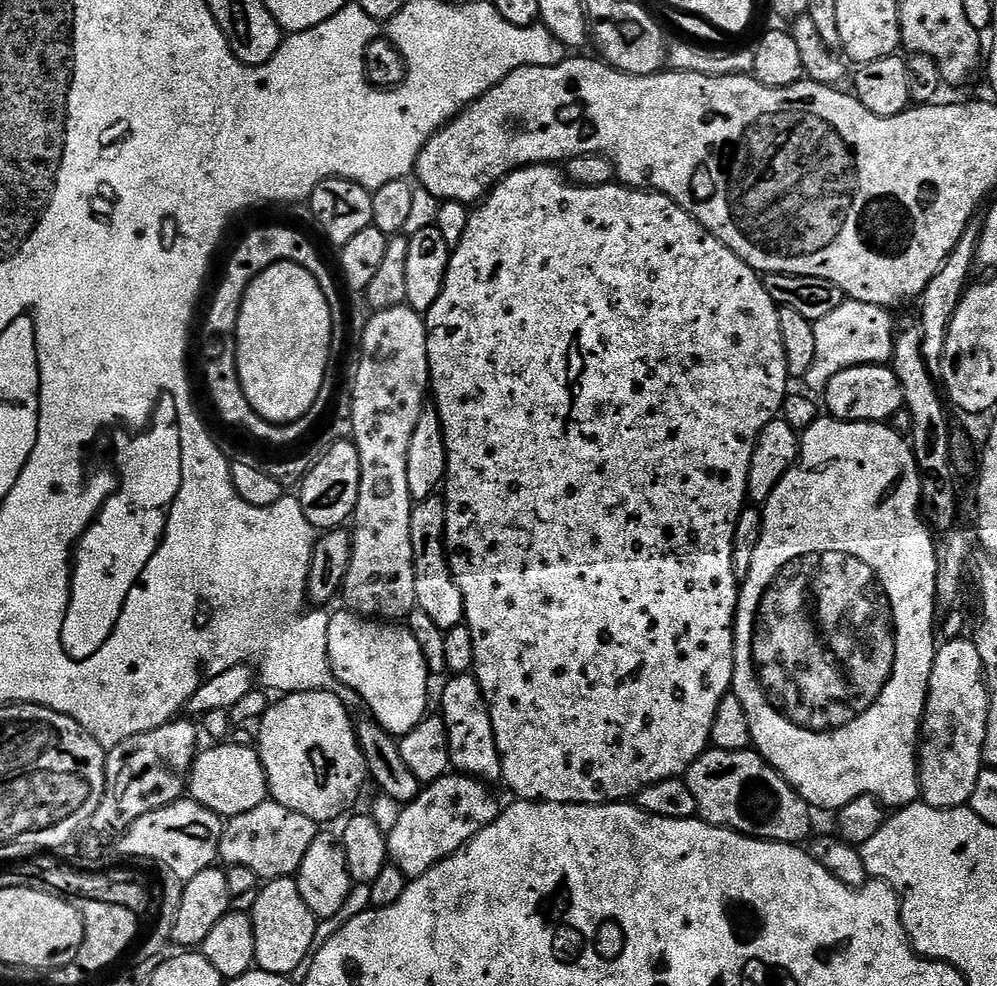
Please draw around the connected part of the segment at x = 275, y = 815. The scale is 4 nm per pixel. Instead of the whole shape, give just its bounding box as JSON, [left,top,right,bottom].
[219,798,317,882]

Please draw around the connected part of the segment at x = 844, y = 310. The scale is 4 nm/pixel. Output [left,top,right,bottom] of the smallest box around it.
[802,299,896,394]

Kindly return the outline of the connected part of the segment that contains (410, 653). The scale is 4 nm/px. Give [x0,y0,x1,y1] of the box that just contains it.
[326,608,430,738]

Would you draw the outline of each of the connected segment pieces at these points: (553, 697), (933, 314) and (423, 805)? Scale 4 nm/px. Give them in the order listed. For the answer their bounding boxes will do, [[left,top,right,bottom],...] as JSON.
[[426,164,790,804],[918,218,981,374],[386,774,501,878]]

